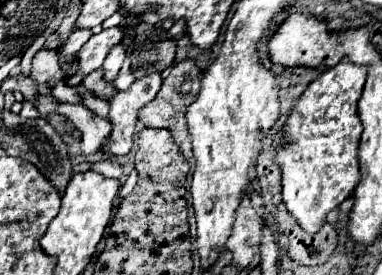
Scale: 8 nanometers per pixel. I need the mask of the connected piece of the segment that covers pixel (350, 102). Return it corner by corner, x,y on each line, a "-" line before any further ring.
342,60
338,66
322,72
298,98
286,128
276,134
282,198
288,212
308,234
316,234
326,224
328,212
336,210
354,192
360,180
358,144
362,122
356,104
362,96
364,80
366,68
350,60

